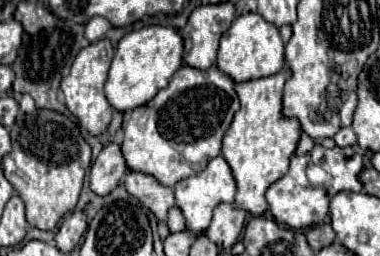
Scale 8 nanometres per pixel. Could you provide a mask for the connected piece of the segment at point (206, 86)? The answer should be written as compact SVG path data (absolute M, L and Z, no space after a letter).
M182 66L152 102L132 110L120 146L128 170L150 174L162 186L174 186L202 172L220 154L222 138L238 108L240 102L234 92L234 82L224 72L216 66L208 70Z

